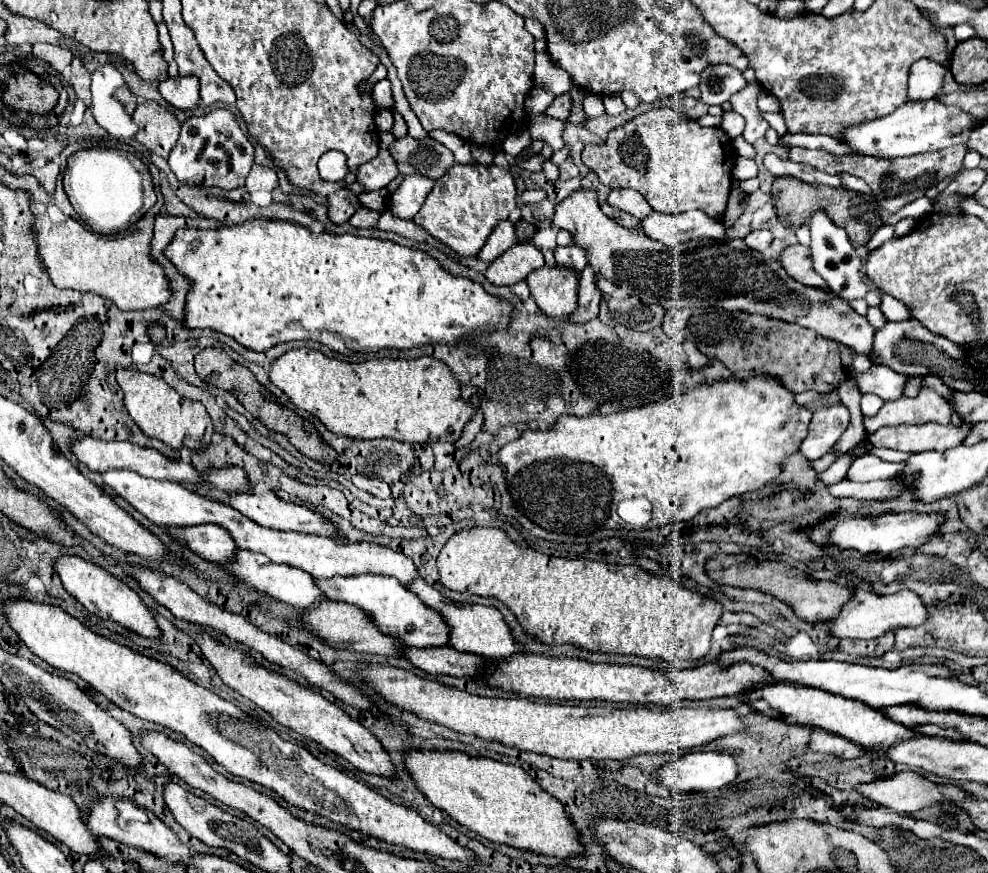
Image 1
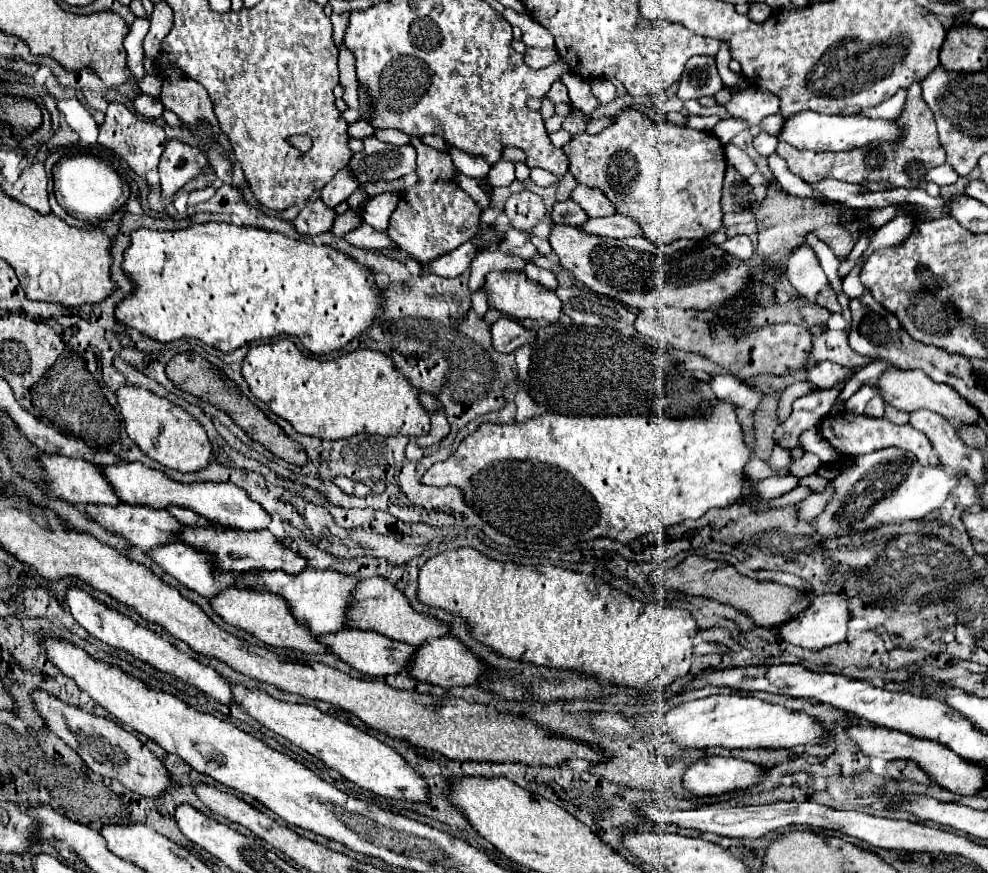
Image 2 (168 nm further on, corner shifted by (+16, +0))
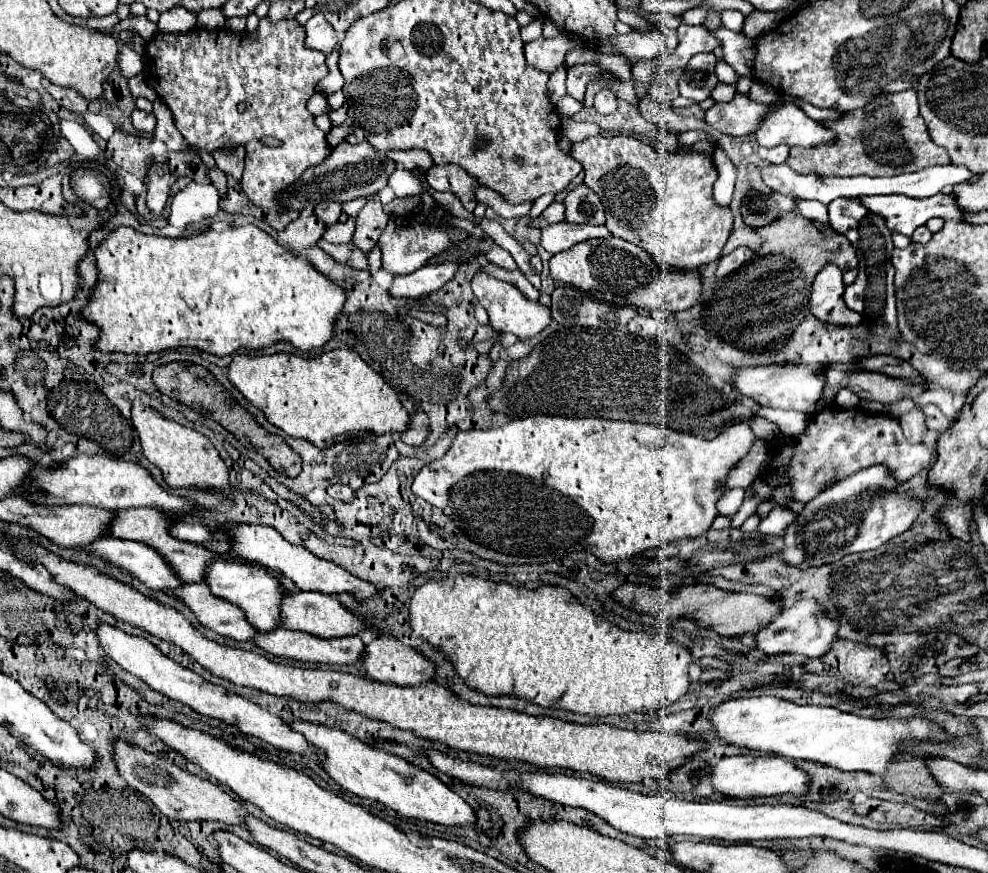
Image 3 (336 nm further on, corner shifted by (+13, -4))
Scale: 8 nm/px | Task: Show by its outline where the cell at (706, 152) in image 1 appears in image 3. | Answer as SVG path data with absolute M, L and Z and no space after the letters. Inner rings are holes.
M589 137L579 143L571 143L569 155L577 159L585 169L585 185L593 189L605 209L607 223L605 227L613 237L625 239L649 253L649 257L663 271L695 271L713 261L717 261L723 253L727 237L733 229L733 215L729 209L715 205L713 201L713 183L717 179L717 169L713 161L701 153L691 151L689 147L681 147L683 153L675 155L659 155L651 145L629 137Z

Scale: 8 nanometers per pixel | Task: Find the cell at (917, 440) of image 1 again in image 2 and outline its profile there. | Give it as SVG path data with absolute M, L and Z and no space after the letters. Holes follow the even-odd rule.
M844 413L840 417L826 417L822 419L822 423L818 425L820 435L840 453L844 455L866 455L884 447L900 447L904 451L916 453L918 461L922 465L928 465L928 457L932 455L932 447L928 443L928 439L924 437L924 433L912 429L910 425L894 425L888 419L872 419L866 415L854 415L854 413Z

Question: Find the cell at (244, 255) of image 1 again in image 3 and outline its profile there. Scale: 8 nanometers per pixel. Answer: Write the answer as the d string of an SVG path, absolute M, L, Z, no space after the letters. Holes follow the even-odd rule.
M243 225L243 227L223 227L223 229L209 229L197 237L159 237L159 235L143 235L135 231L133 227L117 227L105 235L105 239L93 249L95 253L95 265L97 265L97 283L87 299L87 307L83 309L81 317L85 321L91 321L99 329L99 337L95 341L95 349L101 353L135 353L135 355L147 355L163 349L175 349L175 347L195 347L211 355L231 355L237 349L263 349L273 343L285 341L301 351L311 351L315 347L323 347L333 337L333 323L343 311L345 293L339 285L329 281L325 275L317 273L315 267L309 265L309 261L293 251L287 251L281 247L271 235L261 231L255 225Z

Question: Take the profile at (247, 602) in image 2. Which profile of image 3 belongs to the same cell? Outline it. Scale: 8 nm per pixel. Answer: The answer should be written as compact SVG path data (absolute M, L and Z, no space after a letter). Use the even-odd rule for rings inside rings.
M183 583L179 589L165 589L167 595L183 601L197 617L201 625L207 629L237 639L237 641L251 641L257 633L243 617L241 609L235 609L229 601L213 597L205 583Z

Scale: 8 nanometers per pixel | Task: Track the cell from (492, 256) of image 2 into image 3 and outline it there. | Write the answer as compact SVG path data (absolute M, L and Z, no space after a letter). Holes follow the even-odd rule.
M487 263L485 269L487 269L487 273L491 273L493 277L503 279L503 281L515 285L527 299L531 299L531 301L539 301L539 291L527 281L527 277L525 277L519 269L517 269L517 271L505 271L505 269L495 267L495 265L491 265L491 263Z

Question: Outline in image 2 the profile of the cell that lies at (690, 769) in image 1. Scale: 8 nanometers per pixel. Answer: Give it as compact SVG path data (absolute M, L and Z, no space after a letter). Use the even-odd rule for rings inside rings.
M702 757L684 771L682 785L686 791L704 797L746 789L748 785L760 781L760 777L762 769L750 761L732 757Z

